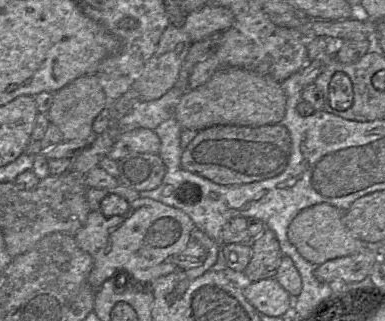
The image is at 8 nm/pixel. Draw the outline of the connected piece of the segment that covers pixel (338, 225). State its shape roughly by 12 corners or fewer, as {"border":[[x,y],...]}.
{"border":[[304,209],[289,242],[314,266],[364,251],[344,212]]}

